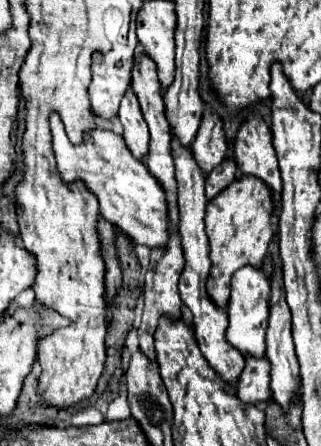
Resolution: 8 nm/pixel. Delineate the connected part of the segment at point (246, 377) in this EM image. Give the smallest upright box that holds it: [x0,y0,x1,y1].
[238,356,270,404]

